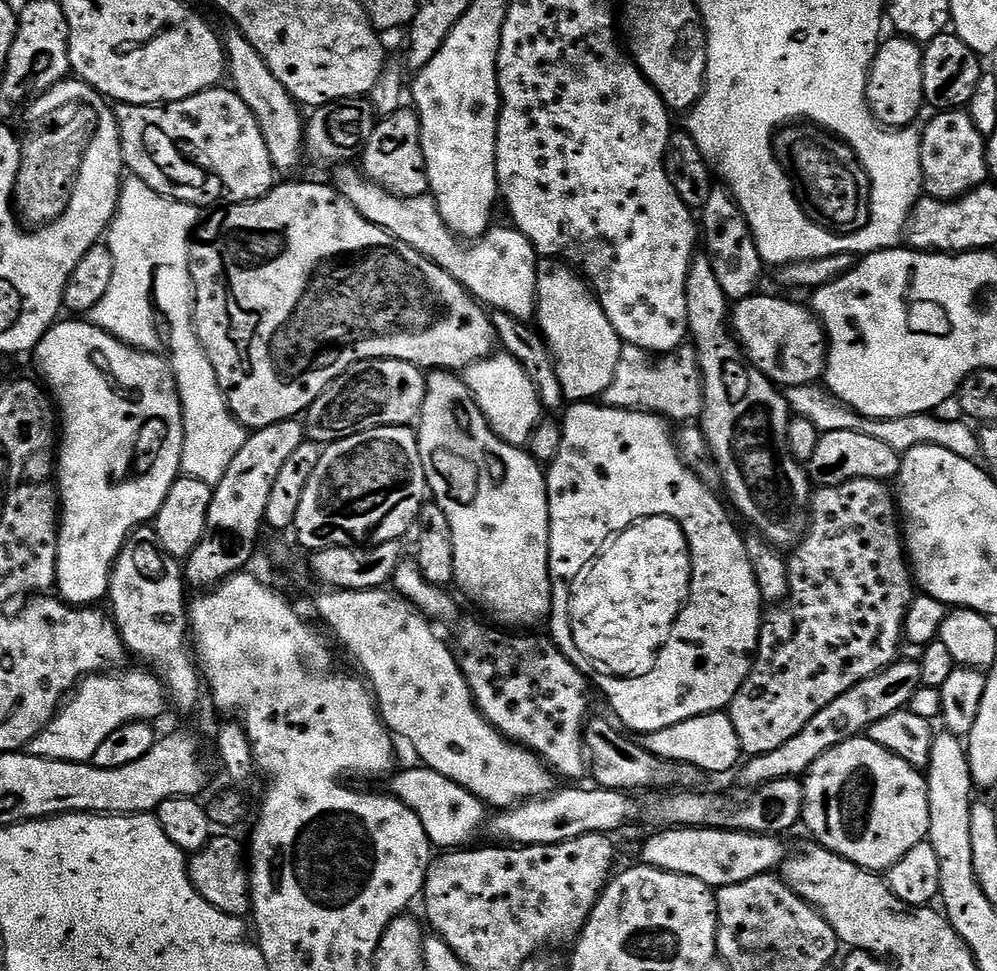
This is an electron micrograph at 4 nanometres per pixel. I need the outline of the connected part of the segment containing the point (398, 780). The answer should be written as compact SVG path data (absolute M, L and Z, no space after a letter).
M415 767L408 768L405 772L397 771L391 777L391 795L401 800L410 810L414 810L414 814L418 814L418 822L422 822L429 842L437 849L460 850L471 845L471 840L482 832L486 824L484 801L470 794L470 790L458 786L458 782L438 774L433 768Z

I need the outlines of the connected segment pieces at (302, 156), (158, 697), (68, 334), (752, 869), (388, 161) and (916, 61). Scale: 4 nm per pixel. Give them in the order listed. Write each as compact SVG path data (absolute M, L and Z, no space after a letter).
M228 26L228 29L223 29L222 39L226 57L226 72L230 80L232 76L230 87L232 91L238 94L238 98L242 98L242 102L246 102L246 106L250 106L250 114L254 114L254 122L258 122L258 130L262 130L262 138L266 141L266 150L270 154L272 167L281 177L291 177L288 175L291 172L298 171L300 163L306 160L306 149L304 147L306 120L303 115L300 117L301 105L296 103L295 98L286 90L286 86L282 86L282 82L278 82L278 78L274 78L274 74L270 74L270 66L266 66L262 54L258 54L258 50L254 50L254 46L250 46L250 42L240 33L239 28Z
M108 670L103 674L85 676L51 722L28 743L28 755L87 764L91 761L94 750L98 750L98 746L102 746L102 742L106 742L106 737L114 734L118 726L139 720L156 722L163 714L164 707L167 709L170 704L159 677L148 670L128 673L122 671L124 670Z
M80 318L61 319L59 322L53 324L52 328L46 335L44 335L40 343L34 349L34 357L36 356L36 364L40 367L39 379L42 381L43 387L50 393L55 407L58 409L58 459L54 465L55 475L58 477L58 531L60 537L58 538L58 562L56 563L56 583L54 585L55 591L58 593L59 599L63 600L65 604L73 606L96 606L101 602L100 599L107 597L110 592L110 585L112 582L112 566L115 564L118 554L122 550L124 541L136 531L137 528L147 525L149 522L155 521L158 510L162 506L162 502L166 502L166 494L170 494L170 486L174 486L174 482L181 475L180 463L182 462L182 450L184 449L184 419L182 418L182 410L180 409L180 395L176 389L176 376L172 373L172 368L168 365L168 361L162 356L157 356L154 352L144 352L140 348L132 348L129 344L123 344L118 338L114 338L108 332L102 331L91 322L85 322Z
M674 827L656 830L641 846L640 856L649 868L686 874L719 890L726 886L738 886L738 882L750 882L750 878L775 873L786 859L784 842L775 836L734 832L731 828Z
M401 106L397 112L383 117L362 149L362 171L368 179L381 184L396 196L423 196L429 191L426 158L420 145L420 117L411 107Z
M899 34L893 35L893 40L885 39L880 47L876 49L876 57L872 60L872 68L868 71L868 85L866 86L866 98L868 109L873 118L879 124L893 130L904 130L920 116L920 111L925 111L926 101L922 90L922 58L924 53L921 45L915 40L909 40Z

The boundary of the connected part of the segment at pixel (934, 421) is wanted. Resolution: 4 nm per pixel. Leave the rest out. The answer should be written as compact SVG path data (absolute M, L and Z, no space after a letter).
M819 383L803 384L787 389L786 399L789 409L795 415L804 418L806 422L812 422L821 434L834 430L854 430L858 434L870 434L870 438L878 438L881 442L886 442L886 446L891 446L901 454L914 450L914 446L929 444L942 446L942 450L950 450L950 454L958 454L958 458L974 461L981 459L977 429L964 418L954 422L946 422L934 414L914 414L906 418L890 418L889 420L866 418L859 416L852 408L841 404L827 388Z

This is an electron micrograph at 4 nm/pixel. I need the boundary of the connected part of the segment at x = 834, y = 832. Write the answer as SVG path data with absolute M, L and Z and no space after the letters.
M858 735L826 750L826 754L818 758L818 762L808 767L802 777L802 783L802 824L803 827L808 827L808 832L812 835L809 837L826 850L854 862L859 868L866 868L869 872L877 874L887 873L888 869L894 866L894 862L902 858L902 854L907 854L909 850L914 850L914 846L927 841L930 802L925 773L910 766L910 762L902 762L902 758L890 754L890 750L886 750L878 742L869 740L867 735Z

